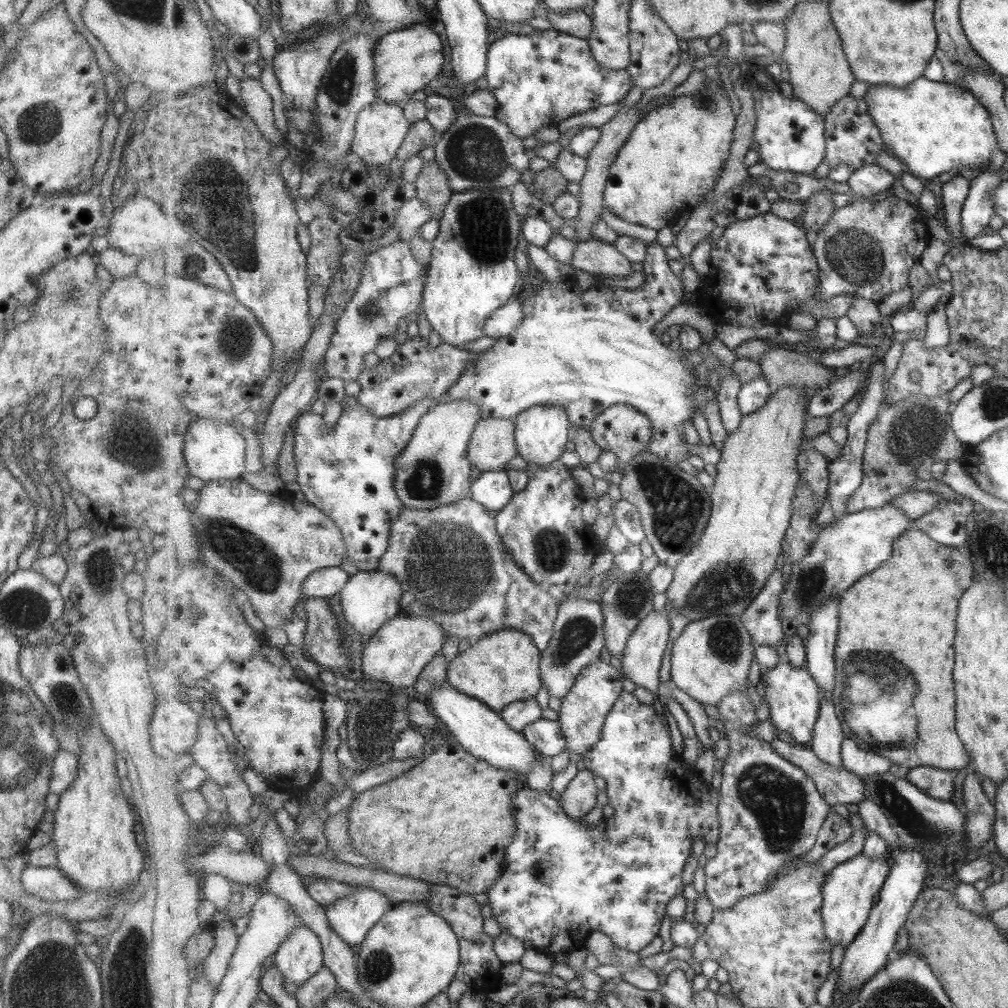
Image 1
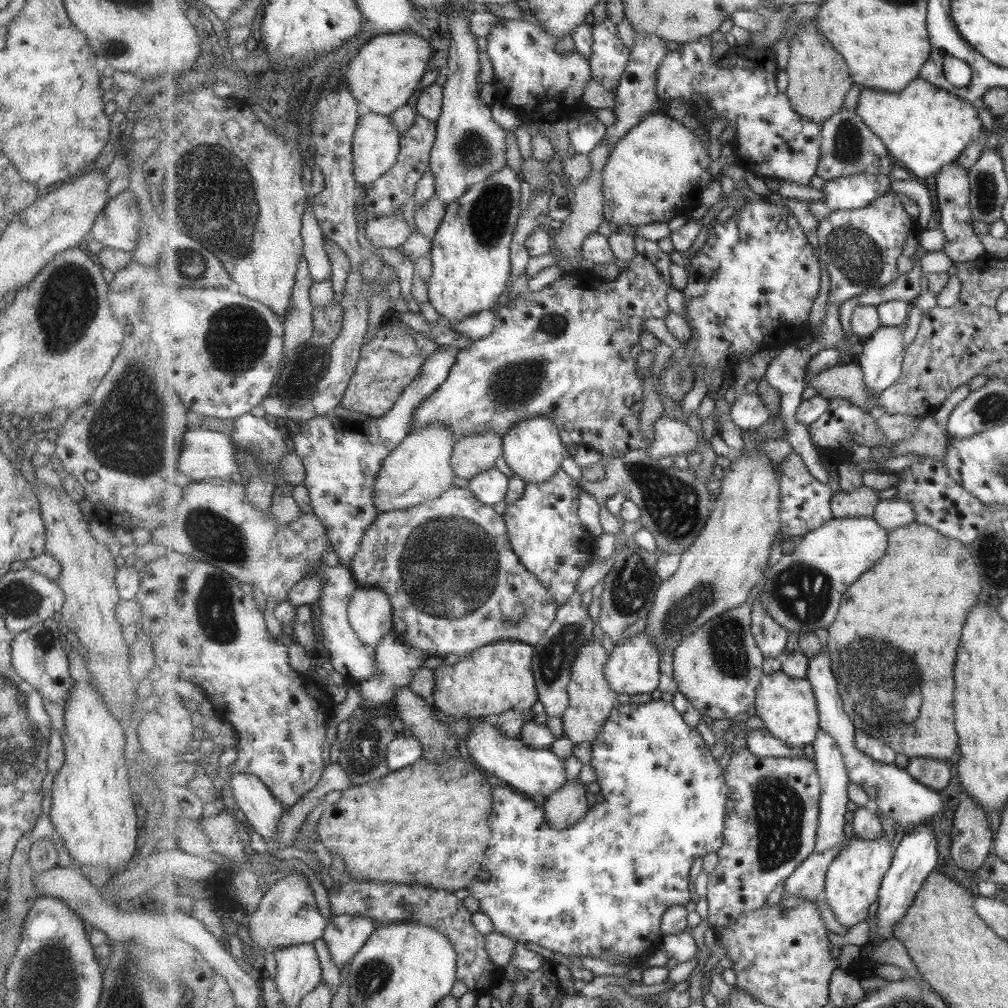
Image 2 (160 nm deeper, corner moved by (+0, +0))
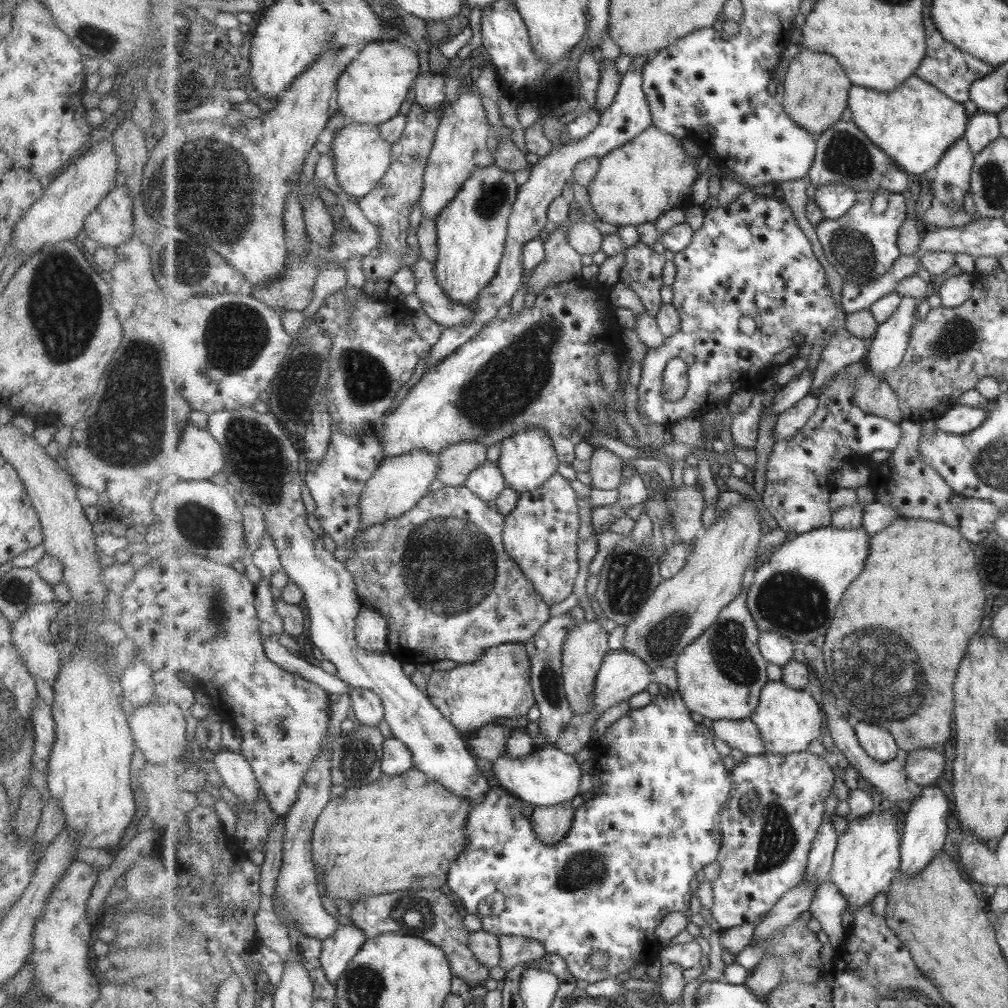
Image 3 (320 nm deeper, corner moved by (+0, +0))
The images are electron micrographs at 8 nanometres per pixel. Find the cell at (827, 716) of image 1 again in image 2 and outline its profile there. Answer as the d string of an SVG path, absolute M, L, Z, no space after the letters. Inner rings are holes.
M819 728L817 740L813 742L813 760L817 763L818 774L822 786L822 797L820 800L820 824L818 826L818 839L816 842L816 852L823 854L833 850L836 846L845 842L845 814L847 814L847 804L849 804L849 772L847 770L841 749L836 741L823 729Z

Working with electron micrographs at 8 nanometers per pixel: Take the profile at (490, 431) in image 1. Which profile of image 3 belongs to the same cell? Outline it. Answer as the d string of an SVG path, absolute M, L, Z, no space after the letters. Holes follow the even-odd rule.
M461 442L448 446L437 459L437 485L463 486L469 475L487 461L487 445L480 442Z

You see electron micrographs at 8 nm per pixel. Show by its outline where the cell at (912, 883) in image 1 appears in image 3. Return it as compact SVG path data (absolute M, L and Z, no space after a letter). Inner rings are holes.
M937 786L924 787L920 795L912 802L904 821L904 834L902 836L901 875L914 875L921 872L943 850L949 826L949 800Z

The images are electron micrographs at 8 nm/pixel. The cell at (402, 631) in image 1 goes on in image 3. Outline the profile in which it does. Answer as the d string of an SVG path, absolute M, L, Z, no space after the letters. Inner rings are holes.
M354 688L350 692L353 699L353 719L358 719L365 726L379 726L386 720L385 707L381 698L367 688Z

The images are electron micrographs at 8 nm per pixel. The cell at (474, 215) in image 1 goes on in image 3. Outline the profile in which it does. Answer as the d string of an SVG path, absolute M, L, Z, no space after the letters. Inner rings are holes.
M496 165L477 168L437 219L439 256L435 264L436 275L445 294L453 302L466 307L473 306L480 292L496 277L506 251L508 224L519 191L520 186L515 182L513 173Z

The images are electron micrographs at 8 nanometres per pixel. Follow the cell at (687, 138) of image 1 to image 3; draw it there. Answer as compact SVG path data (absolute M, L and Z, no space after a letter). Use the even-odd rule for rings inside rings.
M651 126L600 160L599 173L587 187L590 204L602 222L616 226L655 223L666 212L693 204L690 192L701 175L697 170L699 159L685 153L681 138Z

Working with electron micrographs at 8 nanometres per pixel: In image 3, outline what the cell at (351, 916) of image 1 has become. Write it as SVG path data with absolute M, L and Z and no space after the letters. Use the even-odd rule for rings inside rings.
M353 924L341 925L331 938L323 941L320 959L325 975L331 983L336 984L341 979L349 963L368 939L364 930Z

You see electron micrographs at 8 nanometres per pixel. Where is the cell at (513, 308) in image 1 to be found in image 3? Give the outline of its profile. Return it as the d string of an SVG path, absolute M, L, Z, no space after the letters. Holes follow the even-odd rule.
M419 259L410 267L415 280L414 294L420 299L422 310L445 329L472 321L475 310L453 302L445 294L436 275L435 265L427 259Z

